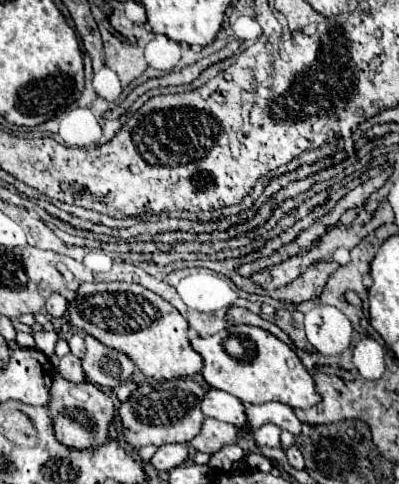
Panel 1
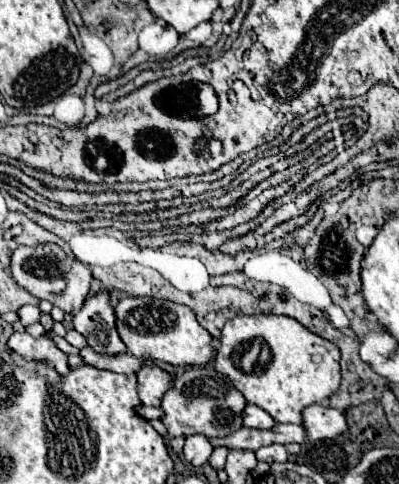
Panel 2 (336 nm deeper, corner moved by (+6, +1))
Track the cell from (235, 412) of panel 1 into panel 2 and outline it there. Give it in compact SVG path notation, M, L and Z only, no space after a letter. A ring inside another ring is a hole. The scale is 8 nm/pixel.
M247 404L243 410L243 426L247 428L273 428L275 420L259 406L255 404Z

